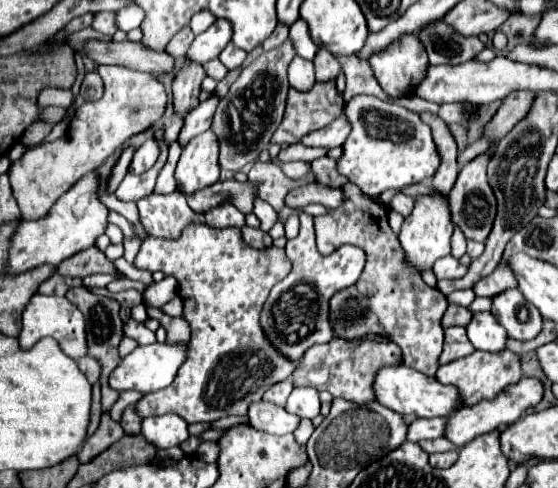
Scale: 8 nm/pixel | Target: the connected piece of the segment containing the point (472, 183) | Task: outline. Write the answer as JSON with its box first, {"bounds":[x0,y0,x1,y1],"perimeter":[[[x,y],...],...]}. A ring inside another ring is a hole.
{"bounds":[449,152,497,242],"perimeter":[[[485,152],[477,158],[473,158],[471,162],[465,164],[465,168],[459,172],[459,178],[449,194],[449,206],[451,206],[451,214],[453,214],[453,222],[465,232],[465,236],[469,240],[475,242],[485,242],[491,228],[493,228],[493,220],[495,220],[495,212],[497,212],[497,200],[495,194],[487,182],[487,164],[493,158],[493,152]]]}

